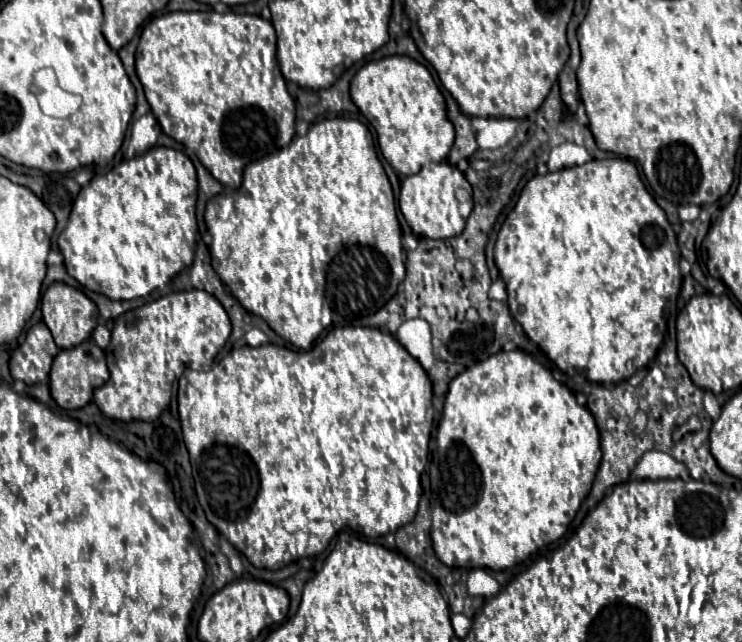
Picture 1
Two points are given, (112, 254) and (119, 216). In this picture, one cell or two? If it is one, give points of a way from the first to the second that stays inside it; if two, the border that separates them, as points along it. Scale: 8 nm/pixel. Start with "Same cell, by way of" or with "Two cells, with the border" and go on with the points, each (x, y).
Same cell, by way of (105, 245), (115, 237)

